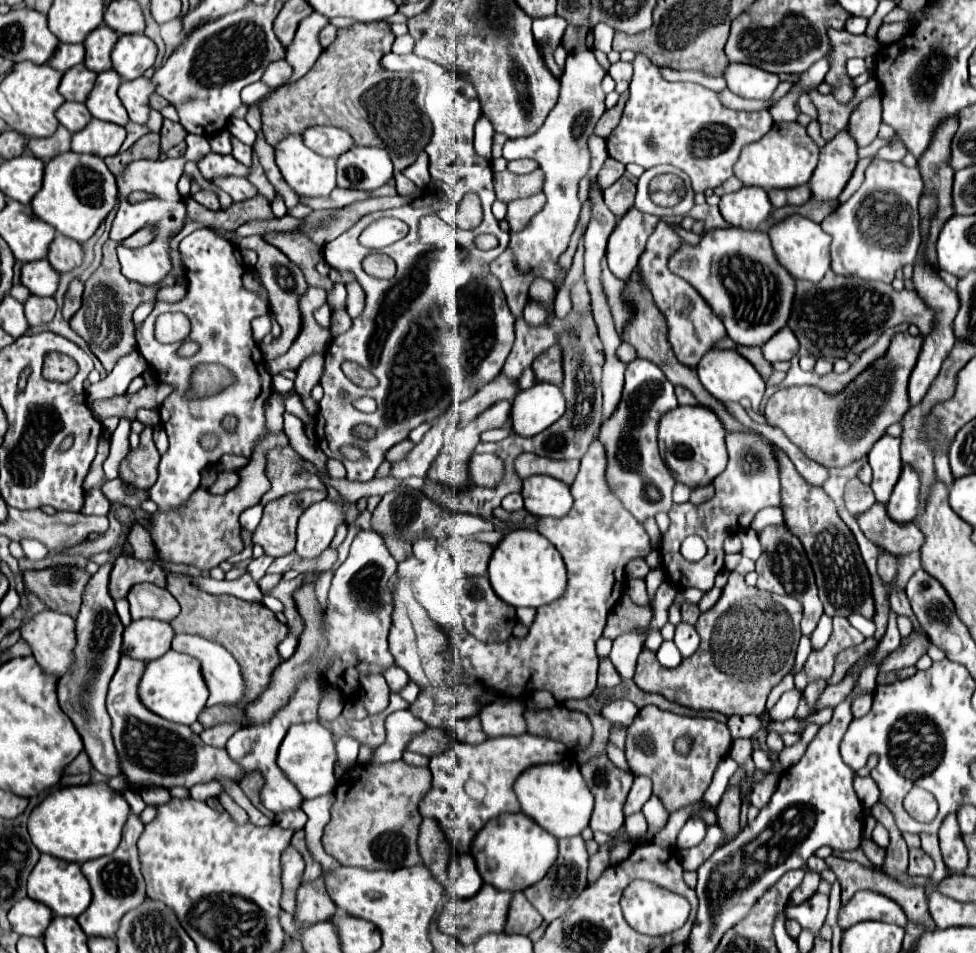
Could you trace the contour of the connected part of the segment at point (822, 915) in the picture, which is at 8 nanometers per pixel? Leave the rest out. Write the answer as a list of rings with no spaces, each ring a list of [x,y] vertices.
[[[816,892],[814,896],[810,896],[806,902],[798,906],[786,908],[788,918],[794,918],[796,922],[800,922],[802,928],[810,928],[814,934],[818,934],[818,930],[822,928],[826,920],[826,912],[828,912],[828,896],[822,892]]]

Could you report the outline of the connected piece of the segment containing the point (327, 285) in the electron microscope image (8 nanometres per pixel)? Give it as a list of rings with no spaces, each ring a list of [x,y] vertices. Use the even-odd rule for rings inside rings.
[[[272,232],[272,234],[266,234],[264,240],[280,248],[290,258],[290,262],[294,262],[304,272],[308,286],[320,286],[326,292],[334,288],[334,284],[328,278],[316,272],[314,266],[316,262],[322,260],[322,250],[316,244],[312,244],[308,236],[300,232]]]

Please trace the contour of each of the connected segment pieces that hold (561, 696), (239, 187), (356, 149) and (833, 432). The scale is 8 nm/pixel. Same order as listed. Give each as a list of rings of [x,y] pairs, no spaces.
[[[598,432],[582,456],[580,472],[570,490],[574,498],[572,510],[562,518],[538,518],[534,526],[536,532],[556,546],[566,564],[568,584],[564,594],[552,604],[538,608],[524,638],[510,636],[506,642],[480,642],[466,630],[442,628],[452,648],[460,652],[464,670],[460,684],[480,684],[494,692],[498,690],[496,694],[504,698],[518,698],[518,694],[526,694],[526,690],[548,690],[558,704],[582,700],[594,692],[598,674],[596,640],[602,636],[608,612],[622,597],[625,566],[632,558],[648,556],[654,548],[644,526],[608,488],[606,450],[602,442],[598,442]]]
[[[236,176],[214,180],[214,184],[220,186],[224,192],[228,192],[234,202],[242,202],[242,200],[250,200],[250,198],[258,196],[258,190],[256,190],[256,186],[252,182],[236,178]]]
[[[352,146],[336,160],[338,188],[374,190],[392,178],[392,162],[386,150],[372,146]]]
[[[898,332],[892,336],[886,354],[860,372],[842,392],[826,394],[816,386],[782,388],[768,400],[764,416],[772,426],[780,428],[806,458],[826,468],[844,468],[864,458],[874,442],[886,434],[886,428],[900,422],[908,412],[910,402],[906,388],[920,350],[922,336]]]

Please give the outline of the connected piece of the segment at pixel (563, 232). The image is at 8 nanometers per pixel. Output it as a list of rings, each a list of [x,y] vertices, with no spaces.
[[[592,50],[584,52],[570,52],[566,58],[564,74],[560,78],[560,98],[556,108],[548,114],[544,126],[530,138],[516,138],[506,140],[504,144],[504,158],[532,158],[540,164],[546,174],[544,194],[548,198],[544,210],[540,210],[530,224],[522,232],[510,234],[508,250],[494,260],[492,274],[502,282],[502,290],[508,298],[508,306],[516,318],[522,316],[522,310],[528,302],[528,286],[534,278],[546,278],[554,282],[558,288],[564,284],[566,272],[558,268],[558,256],[568,248],[570,236],[576,230],[580,218],[580,202],[578,202],[578,182],[586,176],[590,168],[590,152],[588,152],[588,136],[594,134],[594,126],[604,114],[604,92],[602,92],[602,78],[604,70],[594,58]]]

